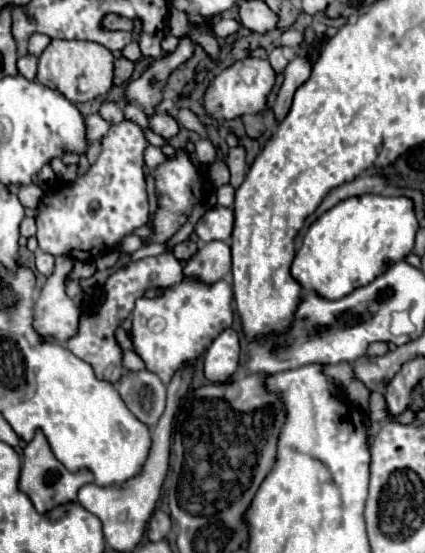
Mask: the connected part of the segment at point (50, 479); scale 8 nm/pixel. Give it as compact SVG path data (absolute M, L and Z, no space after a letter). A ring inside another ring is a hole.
M37 430L35 438L25 446L23 452L23 468L21 468L21 480L19 488L31 498L33 506L39 514L47 514L59 506L67 506L71 502L77 502L77 490L85 484L93 482L93 474L89 470L77 470L69 472L51 452L49 442L41 430Z

